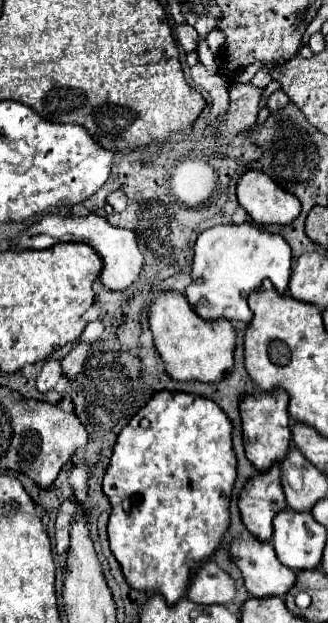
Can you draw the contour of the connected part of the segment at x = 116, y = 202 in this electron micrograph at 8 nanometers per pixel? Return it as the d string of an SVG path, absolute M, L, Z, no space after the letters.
M115 190L115 192L111 192L111 194L105 198L105 202L111 204L115 212L123 212L123 210L125 210L125 204L127 204L127 196L123 194L123 190Z

